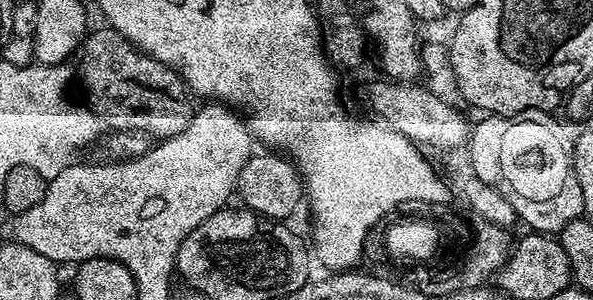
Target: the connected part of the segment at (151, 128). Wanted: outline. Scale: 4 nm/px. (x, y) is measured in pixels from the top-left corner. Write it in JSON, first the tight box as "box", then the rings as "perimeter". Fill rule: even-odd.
{"box":[78,25,194,141],"perimeter":[[[107,25],[85,34],[78,48],[78,59],[79,55],[78,83],[80,79],[84,86],[83,98],[105,128],[112,127],[108,129],[113,132],[141,131],[156,141],[169,139],[186,129],[194,103],[174,69],[137,51],[126,36]]]}

